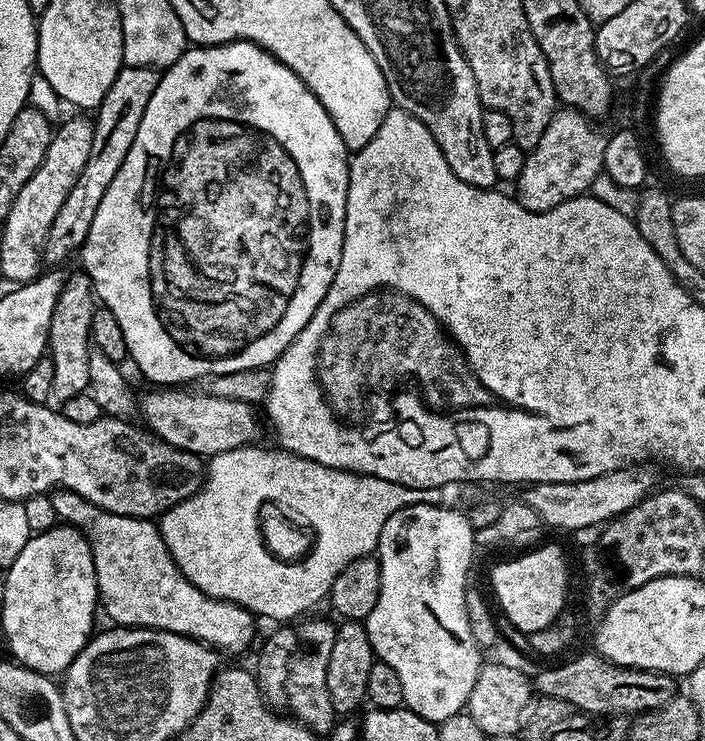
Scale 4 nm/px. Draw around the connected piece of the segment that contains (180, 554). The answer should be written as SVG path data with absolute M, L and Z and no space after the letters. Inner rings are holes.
M260 446L226 450L211 457L206 464L206 483L204 487L190 498L186 498L182 502L175 504L174 507L169 508L167 512L159 517L158 523L162 538L174 558L175 564L180 567L180 575L183 579L188 580L194 586L198 586L198 590L202 590L204 595L213 596L216 600L229 600L235 604L240 604L244 607L244 611L253 613L260 618L269 616L272 620L280 620L276 622L292 622L305 614L311 613L308 611L323 596L325 599L331 593L334 578L338 578L338 574L342 574L342 570L346 570L346 566L350 566L350 562L354 562L363 556L373 555L379 549L382 526L386 526L386 518L390 518L390 514L394 514L411 504L444 504L446 500L444 498L444 494L446 494L444 488L411 488L405 484L390 482L377 476L365 476L363 472L346 472L343 468L322 466L318 462L297 456L295 452L285 452L283 450L267 452L264 448L256 447ZM274 521L282 531L290 532L308 543L308 553L305 556L299 556L296 552L284 552L270 542L270 528L271 523Z

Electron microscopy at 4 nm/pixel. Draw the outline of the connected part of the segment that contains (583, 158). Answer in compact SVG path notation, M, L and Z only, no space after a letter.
M564 106L557 111L550 126L546 126L546 134L542 134L538 146L534 146L534 150L525 155L522 174L514 181L514 198L523 208L531 212L554 210L554 206L573 200L575 196L585 195L591 189L597 176L604 171L604 151L608 145L605 133L596 132L592 124L595 123L575 108Z

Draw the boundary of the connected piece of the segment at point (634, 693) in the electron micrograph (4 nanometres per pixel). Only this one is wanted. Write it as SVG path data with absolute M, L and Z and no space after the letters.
M591 654L592 656L576 656L573 658L573 660L565 659L563 662L565 664L560 664L557 666L557 668L544 668L541 670L540 673L537 674L537 676L534 676L534 688L537 693L539 693L540 696L549 696L550 698L562 698L562 702L570 702L572 704L573 709L579 710L580 708L584 712L612 712L608 714L628 714L624 712L632 712L631 714L639 714L641 712L649 712L650 710L654 710L655 708L661 708L662 706L666 706L666 702L670 702L676 695L678 694L678 688L676 688L677 681L673 679L673 677L667 676L665 672L651 672L650 670L642 670L641 668L623 668L622 666L618 664L612 664L609 660L605 660L603 656L599 654Z

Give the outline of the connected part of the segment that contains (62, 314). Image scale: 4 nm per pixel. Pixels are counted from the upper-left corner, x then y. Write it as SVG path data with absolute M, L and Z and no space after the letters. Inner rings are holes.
M87 274L69 275L64 281L61 296L57 299L49 328L46 356L54 362L53 401L63 402L75 396L83 396L89 391L90 354L94 350L92 323L97 307L98 301L96 293L92 290L92 279Z

